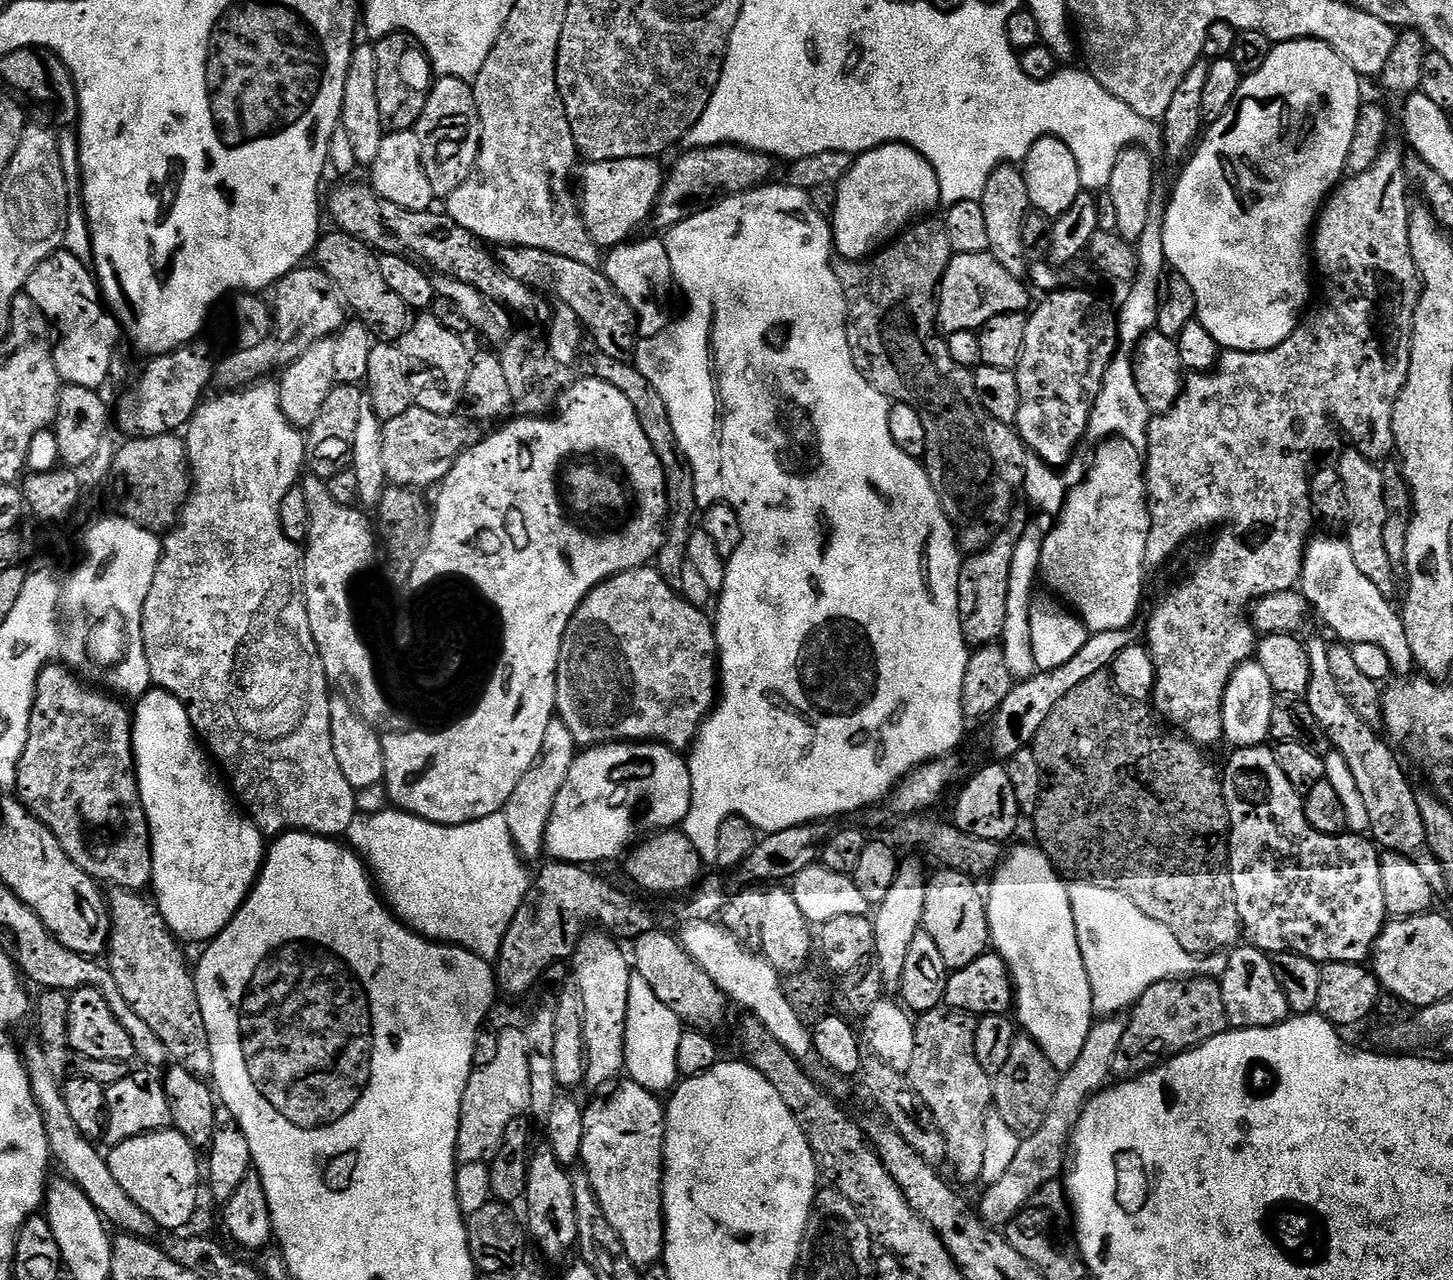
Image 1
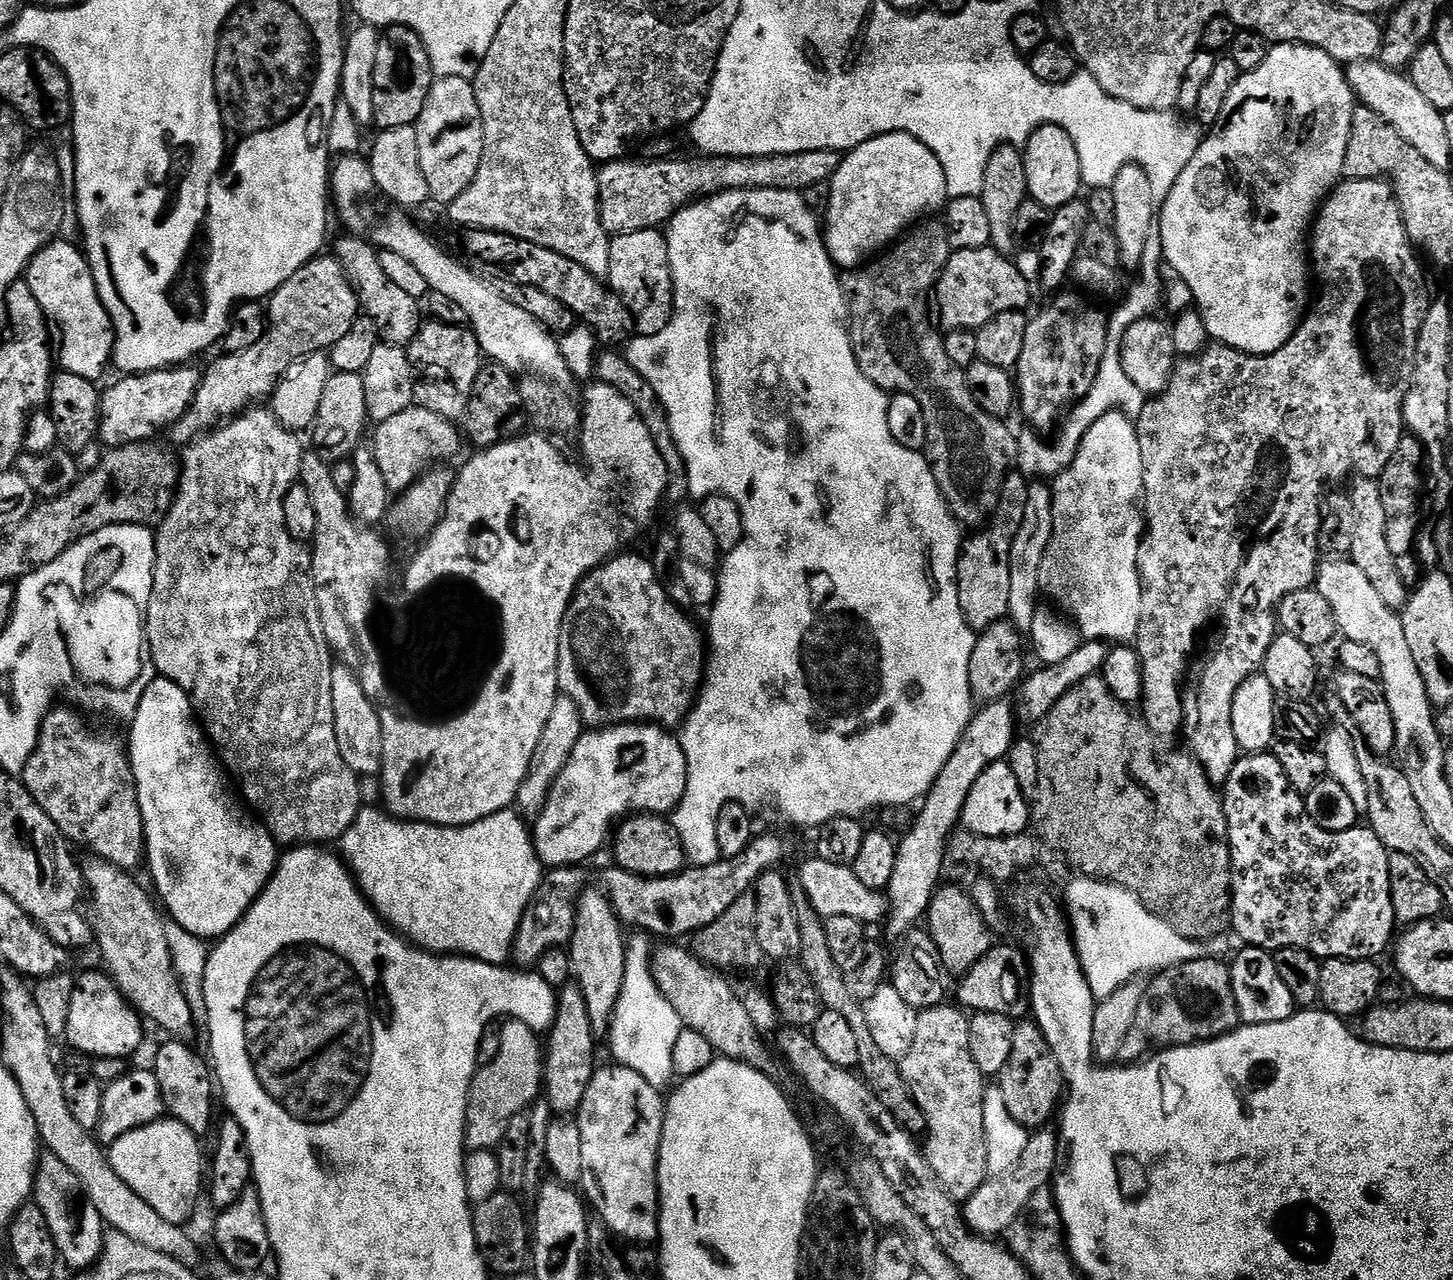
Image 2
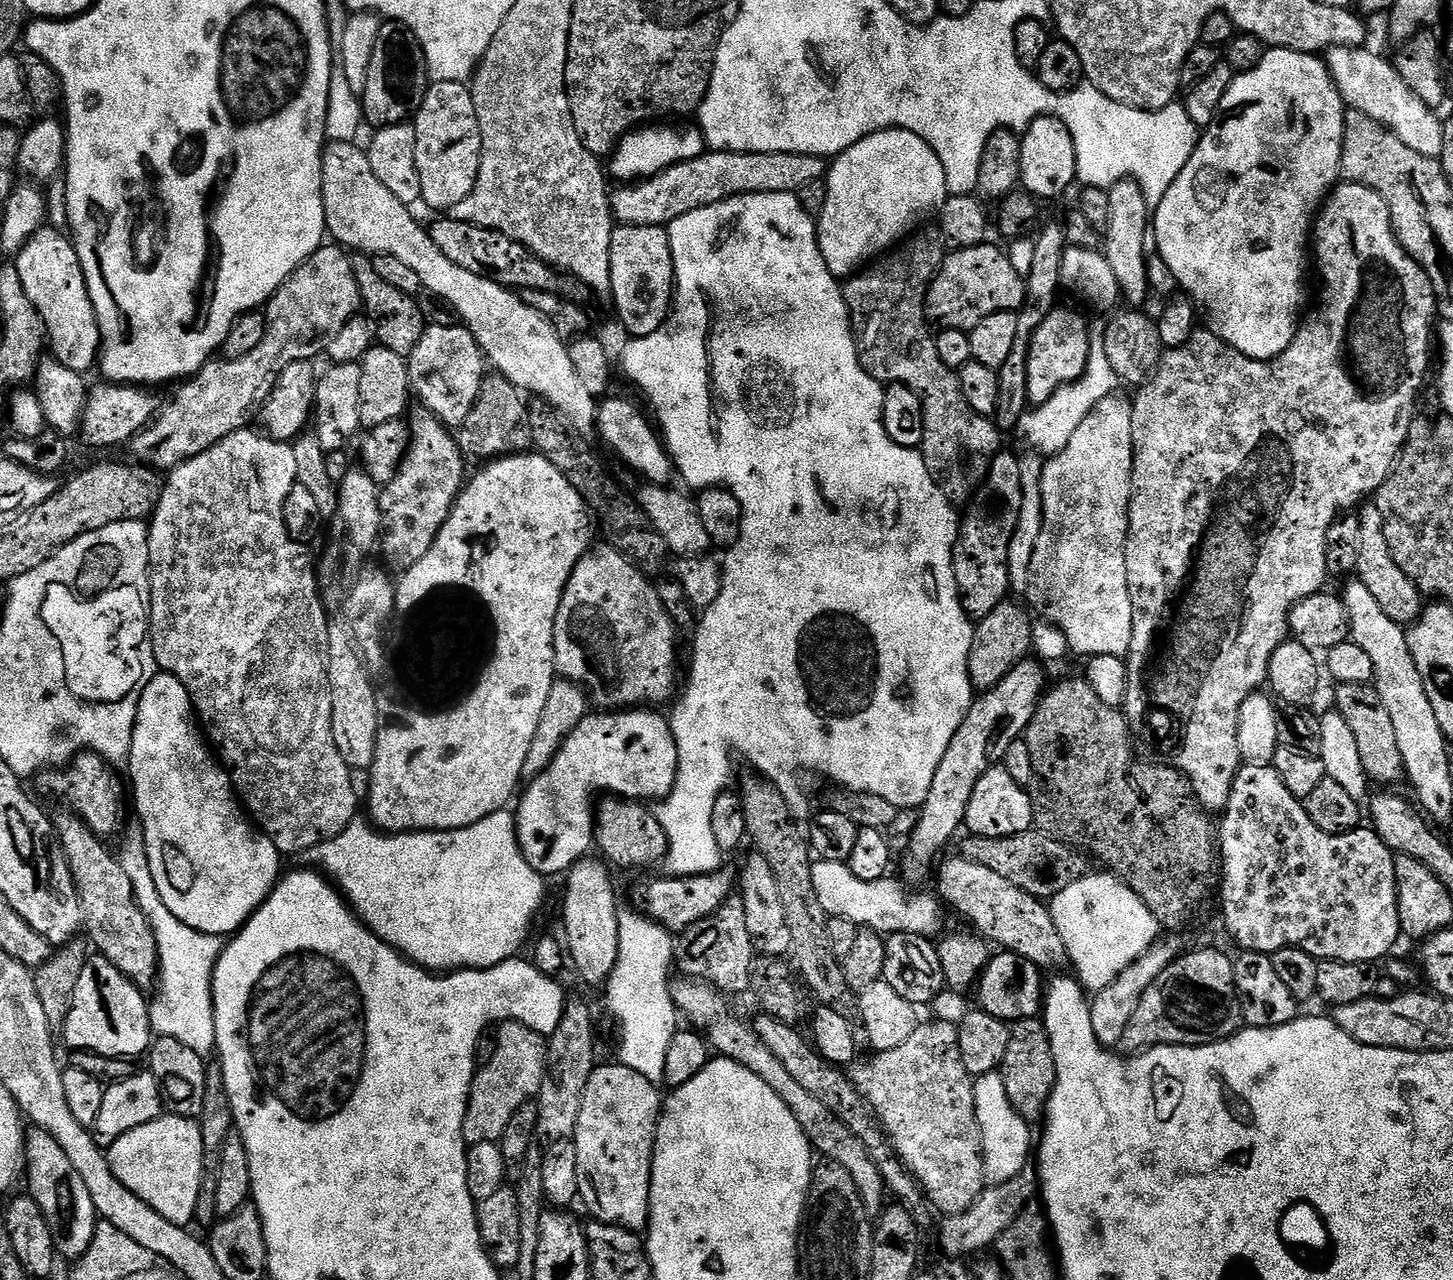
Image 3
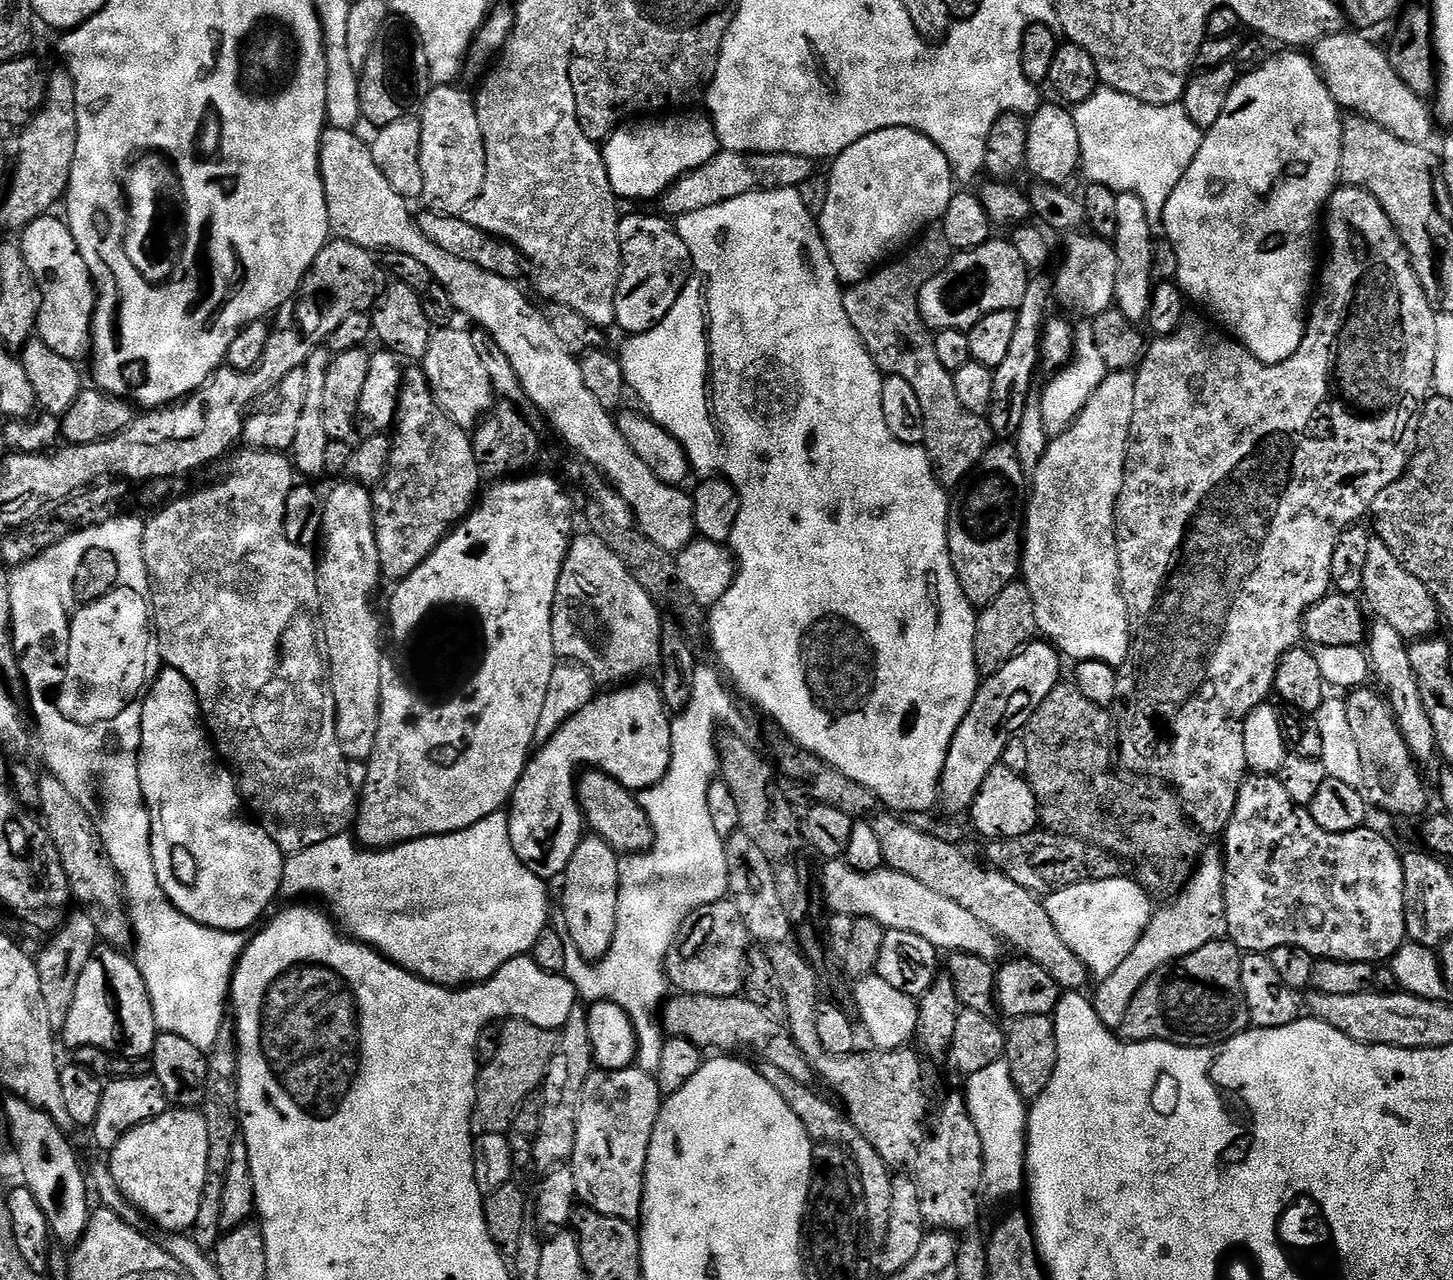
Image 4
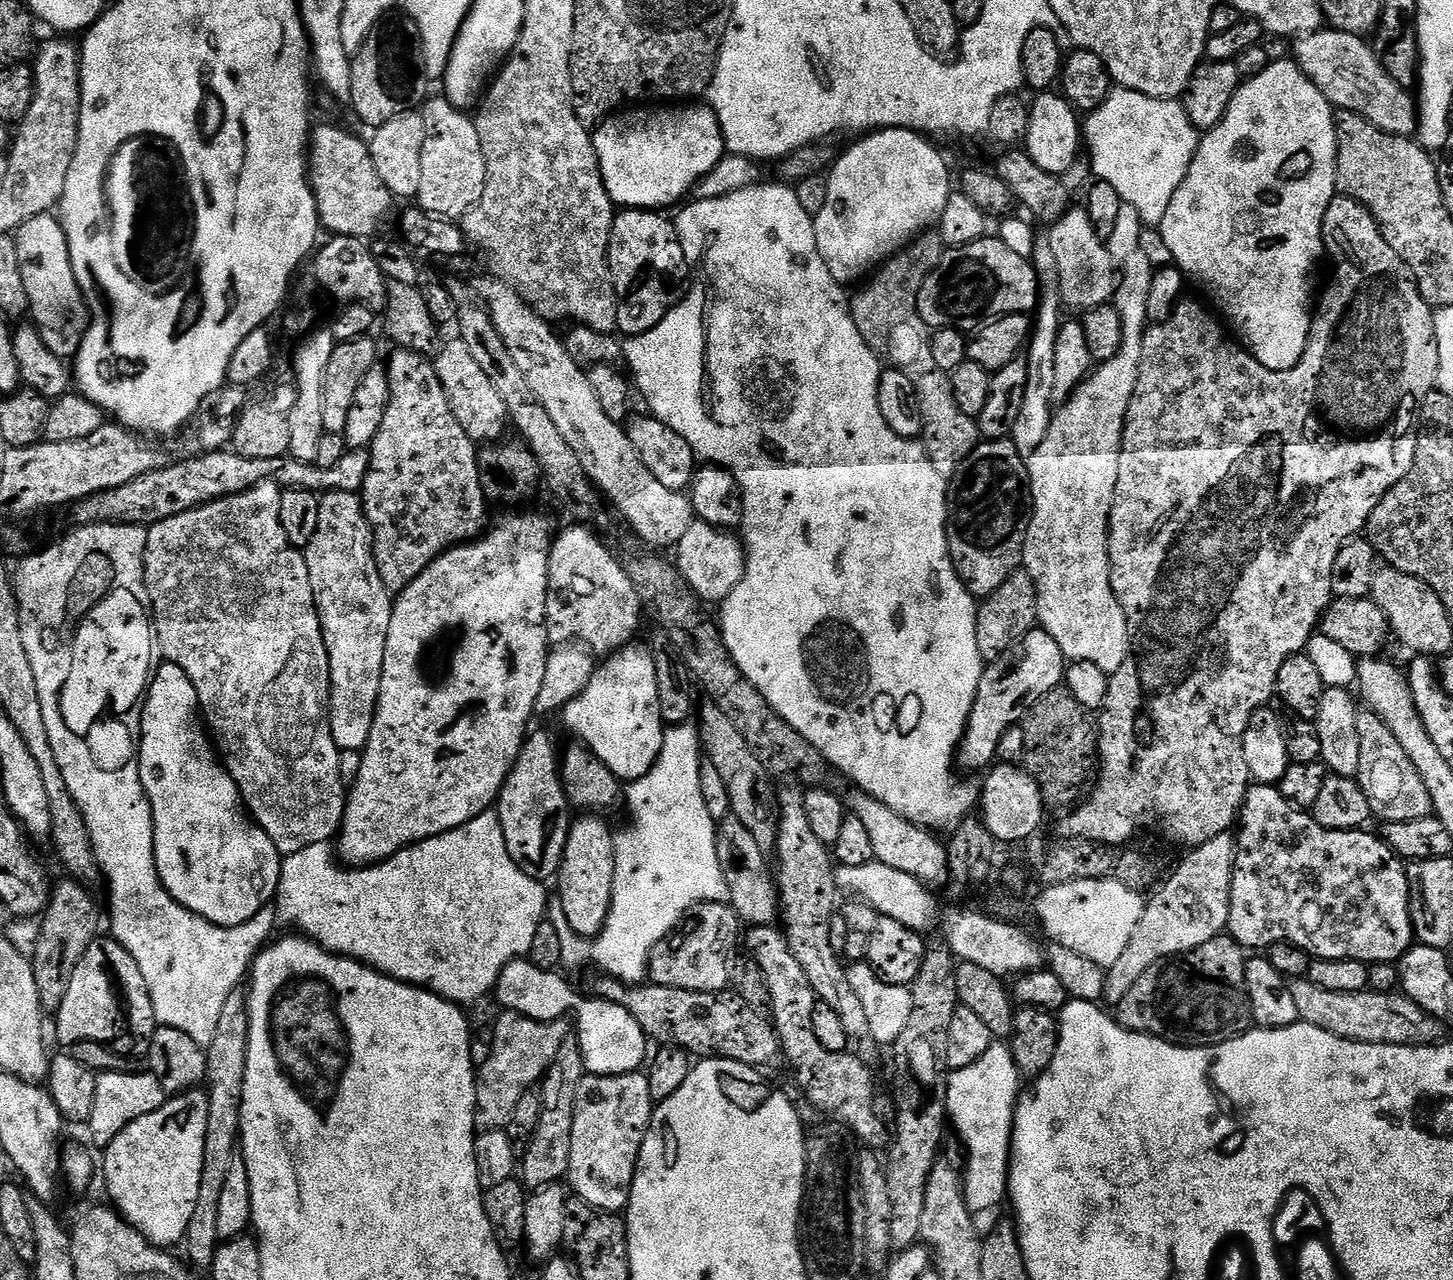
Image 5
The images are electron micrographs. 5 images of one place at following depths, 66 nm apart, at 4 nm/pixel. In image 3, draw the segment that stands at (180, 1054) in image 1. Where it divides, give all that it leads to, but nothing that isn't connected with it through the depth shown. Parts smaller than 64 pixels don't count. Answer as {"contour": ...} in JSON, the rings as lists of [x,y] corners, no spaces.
{"contour":[[[67,810],[54,820],[54,836],[64,852],[78,890],[80,905],[84,911],[84,928],[91,947],[105,956],[126,978],[130,978],[141,990],[155,985],[158,980],[160,959],[154,930],[148,924],[146,914],[136,904],[134,886],[122,870],[119,859],[107,848],[105,841],[88,828],[81,816]]]}

